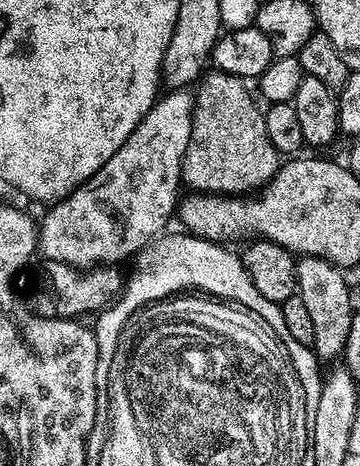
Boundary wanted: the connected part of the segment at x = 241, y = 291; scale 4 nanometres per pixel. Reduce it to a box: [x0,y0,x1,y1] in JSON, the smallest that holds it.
[93,231,321,405]

